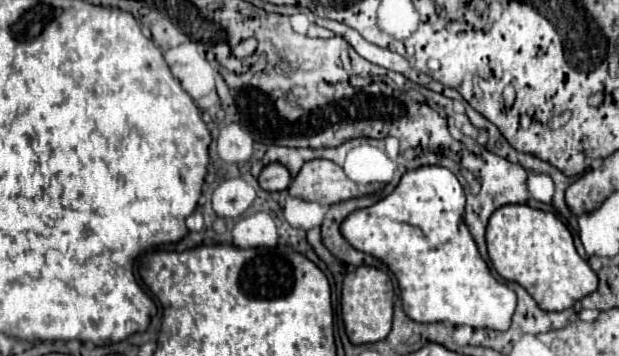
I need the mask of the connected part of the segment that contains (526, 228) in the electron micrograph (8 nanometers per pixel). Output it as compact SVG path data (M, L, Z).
M504 205L488 221L486 245L498 275L522 285L544 311L564 311L598 287L596 273L578 255L568 227L554 213L528 205Z

